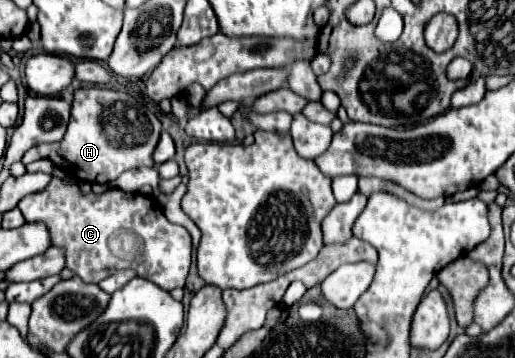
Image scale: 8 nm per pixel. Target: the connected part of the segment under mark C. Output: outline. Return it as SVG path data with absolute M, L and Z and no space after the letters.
M52 179L48 189L24 197L18 209L28 223L44 221L48 225L52 243L68 249L68 269L84 283L100 283L118 269L132 267L140 277L164 291L184 287L190 269L192 237L184 227L170 223L160 203L152 197L120 189L108 189L102 195L82 195L78 185L62 185L60 179Z

